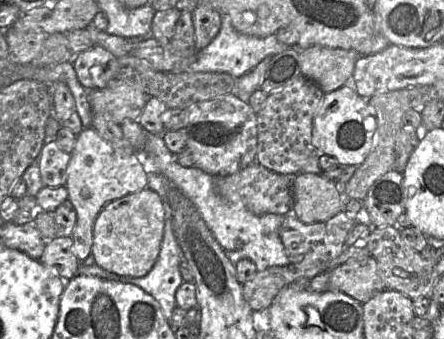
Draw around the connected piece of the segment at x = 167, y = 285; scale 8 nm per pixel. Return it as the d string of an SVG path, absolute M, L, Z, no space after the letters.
M172 213L171 219L166 220L164 237L161 245L161 250L157 261L153 267L153 269L143 277L124 277L119 276L117 274L108 272L96 264L85 266L80 265L80 269L78 271L79 275L93 276L104 280L116 281L120 283L133 284L141 289L143 289L146 293L150 294L160 305L162 313L164 317L169 322L174 309L177 307L176 304L176 291L179 286L183 283L183 279L180 273L180 264L182 261L182 250L176 240L172 229Z

